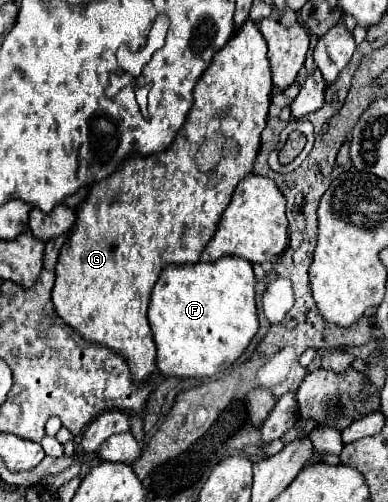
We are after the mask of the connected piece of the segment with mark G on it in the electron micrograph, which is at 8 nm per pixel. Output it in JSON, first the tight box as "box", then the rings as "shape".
{"box":[53,19,271,385],"shape":[[[247,19],[243,29],[229,39],[227,47],[215,53],[213,63],[195,85],[195,103],[173,145],[159,155],[127,157],[119,171],[91,187],[87,201],[77,207],[73,233],[69,235],[67,245],[63,245],[55,269],[53,305],[63,323],[77,331],[85,341],[123,355],[135,385],[151,381],[157,371],[157,351],[147,321],[149,295],[167,265],[199,261],[203,249],[217,231],[235,187],[253,173],[255,157],[261,147],[259,135],[267,125],[271,89],[267,43],[259,33],[257,23]]]}

